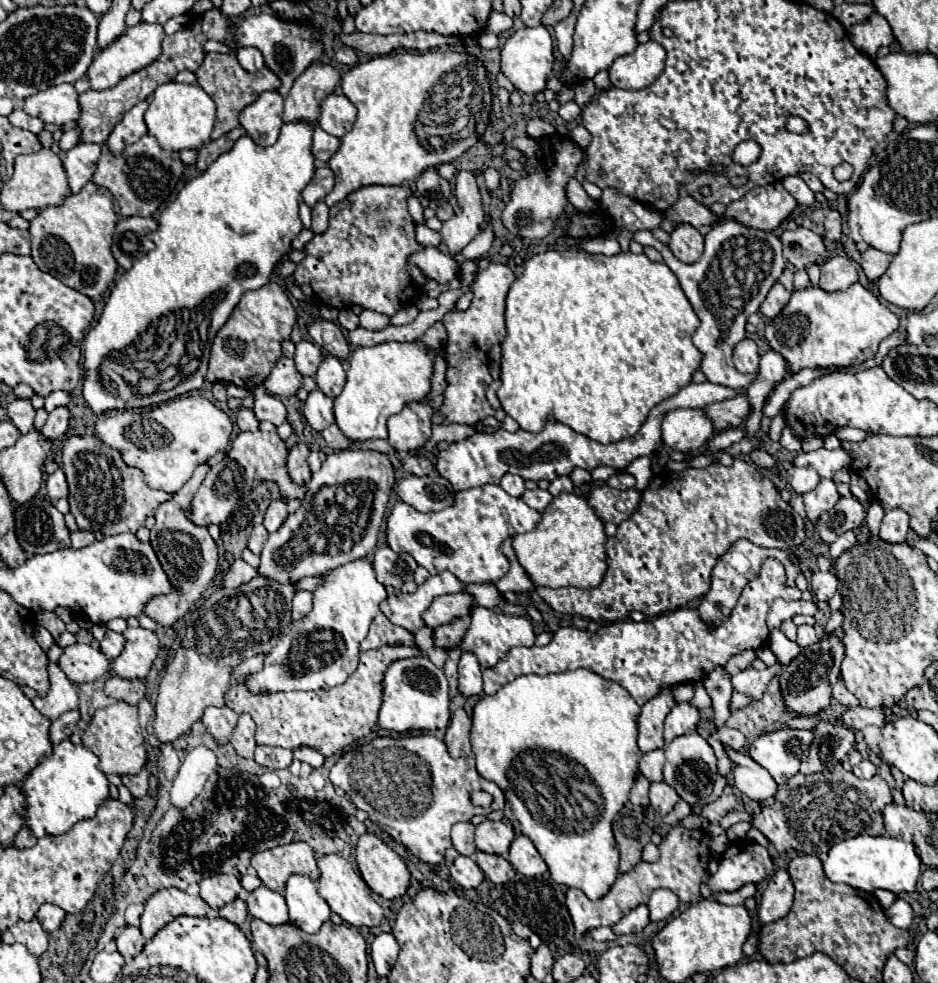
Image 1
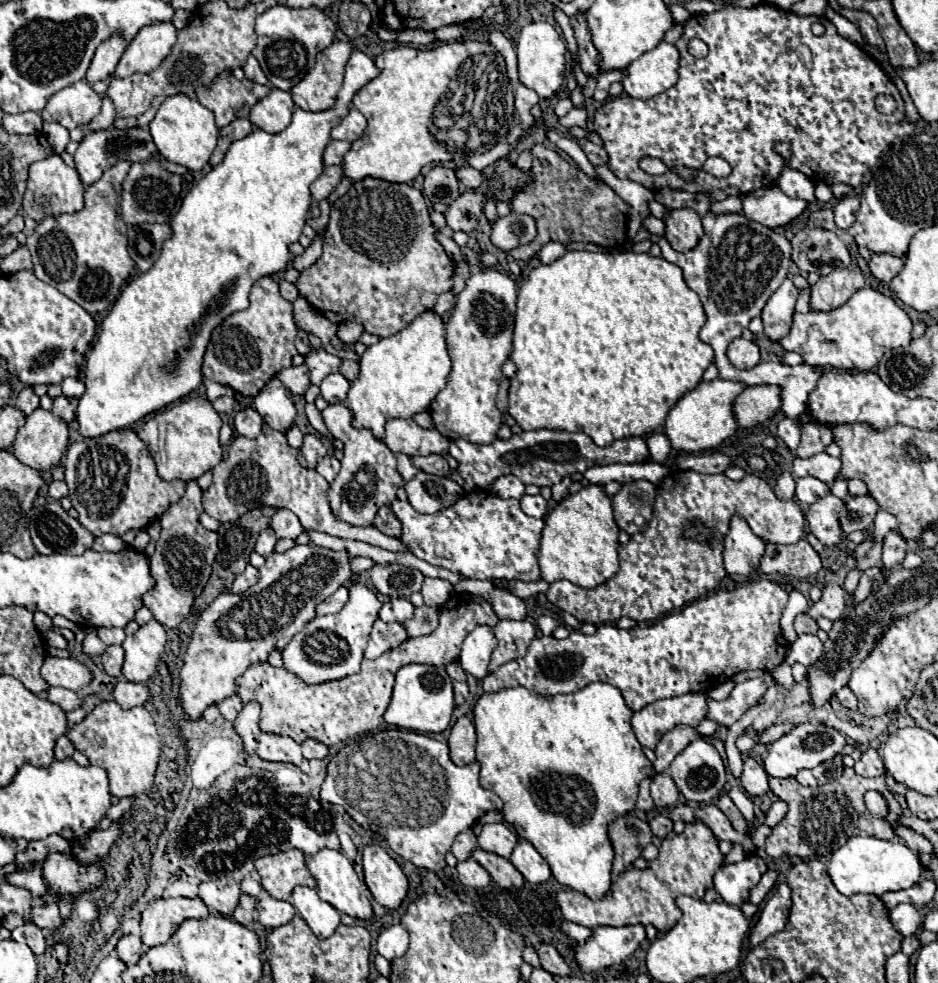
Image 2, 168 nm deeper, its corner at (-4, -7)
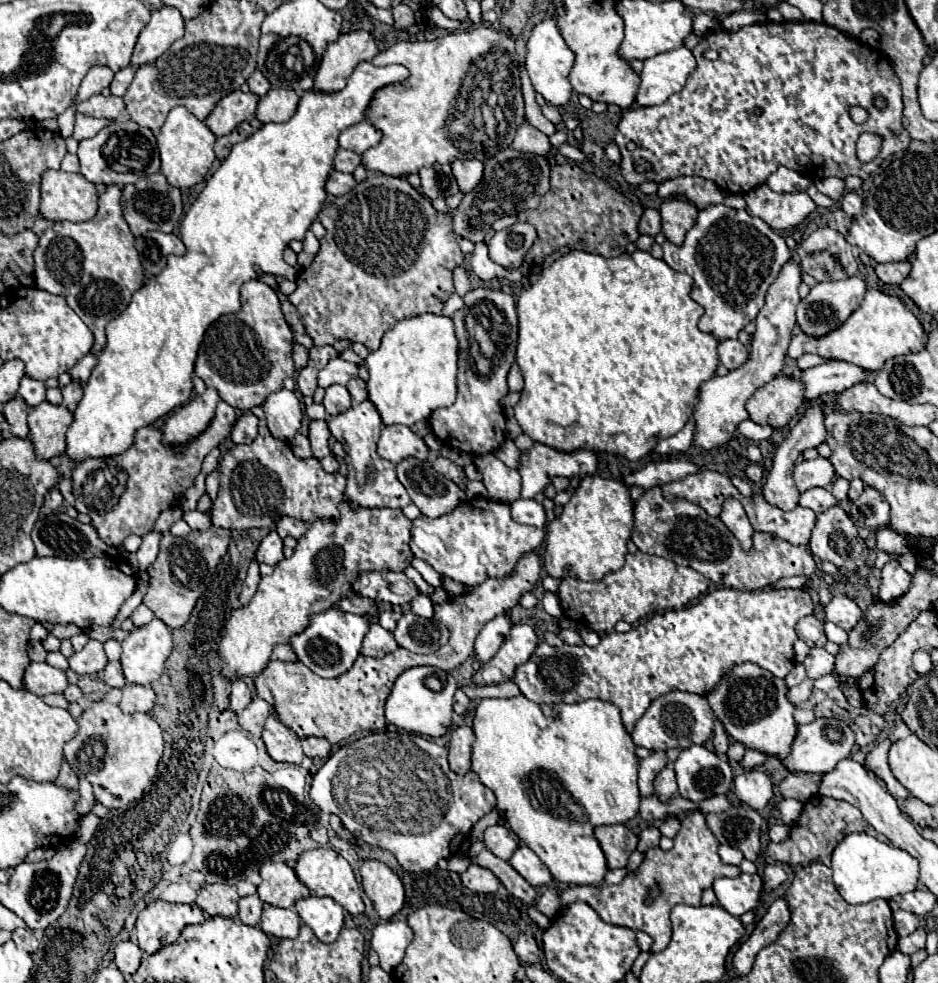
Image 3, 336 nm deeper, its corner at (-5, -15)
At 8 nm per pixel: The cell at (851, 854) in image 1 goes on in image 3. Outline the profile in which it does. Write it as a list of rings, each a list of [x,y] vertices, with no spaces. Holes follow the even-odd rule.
[[[849,834],[845,836],[831,854],[831,870],[833,882],[849,904],[867,904],[871,900],[883,898],[889,900],[893,896],[915,890],[919,880],[919,864],[917,860],[901,848],[879,842],[869,834]]]

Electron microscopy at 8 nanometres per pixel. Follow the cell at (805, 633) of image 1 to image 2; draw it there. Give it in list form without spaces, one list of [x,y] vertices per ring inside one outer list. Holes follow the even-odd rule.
[[[800,634],[796,638],[796,642],[790,644],[788,654],[786,654],[786,662],[790,666],[794,666],[796,662],[804,664],[804,666],[812,666],[814,662],[818,662],[822,656],[822,642],[818,636],[814,634]]]

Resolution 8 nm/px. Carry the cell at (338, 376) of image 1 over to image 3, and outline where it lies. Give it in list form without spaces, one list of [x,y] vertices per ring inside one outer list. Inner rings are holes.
[[[333,384],[325,390],[325,398],[323,398],[323,406],[327,410],[327,414],[331,416],[337,416],[345,410],[351,408],[351,394],[347,392],[345,386],[339,386],[339,384]]]

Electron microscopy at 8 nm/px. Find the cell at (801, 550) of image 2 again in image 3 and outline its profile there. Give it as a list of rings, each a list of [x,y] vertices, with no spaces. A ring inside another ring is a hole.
[[[649,488],[633,502],[633,542],[645,554],[669,558],[681,566],[691,566],[705,574],[713,584],[737,588],[737,590],[759,590],[775,584],[781,578],[791,576],[813,576],[817,564],[807,546],[793,546],[771,534],[755,532],[753,550],[743,552],[737,538],[727,530],[721,518],[709,516],[697,504],[687,500],[667,502],[661,488]]]

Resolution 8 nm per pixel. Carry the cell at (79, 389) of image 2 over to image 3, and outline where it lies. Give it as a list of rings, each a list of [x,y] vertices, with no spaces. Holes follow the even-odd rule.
[[[117,184],[107,186],[107,190],[99,194],[97,204],[97,214],[89,222],[55,222],[43,232],[33,252],[35,286],[63,296],[95,334],[95,346],[91,352],[69,370],[71,382],[81,386],[87,384],[91,370],[97,364],[95,354],[105,346],[105,326],[127,308],[133,292],[143,286],[143,268],[135,250],[135,238],[121,208],[121,188]],[[77,256],[81,256],[79,262]],[[77,268],[81,274],[77,274]]]

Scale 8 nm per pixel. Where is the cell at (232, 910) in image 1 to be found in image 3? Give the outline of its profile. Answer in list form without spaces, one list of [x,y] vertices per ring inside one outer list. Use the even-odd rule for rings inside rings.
[[[257,894],[245,896],[245,898],[239,900],[239,920],[247,926],[257,926],[259,924],[261,910],[263,910],[263,902],[259,900]]]

